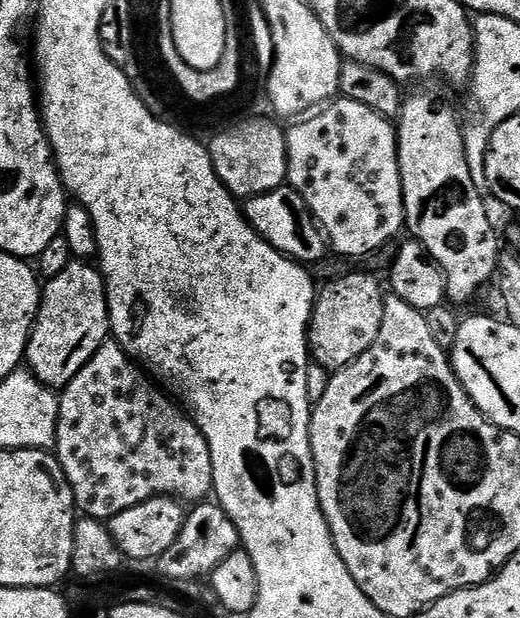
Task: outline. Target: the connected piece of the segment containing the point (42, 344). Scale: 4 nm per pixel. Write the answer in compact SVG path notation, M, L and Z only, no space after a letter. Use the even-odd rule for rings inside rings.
M72 262L52 280L42 285L39 298L39 313L35 325L31 327L31 337L27 339L25 364L29 371L47 388L62 390L81 374L81 366L97 354L102 344L108 343L111 330L111 315L107 305L107 282L102 271L91 262Z

